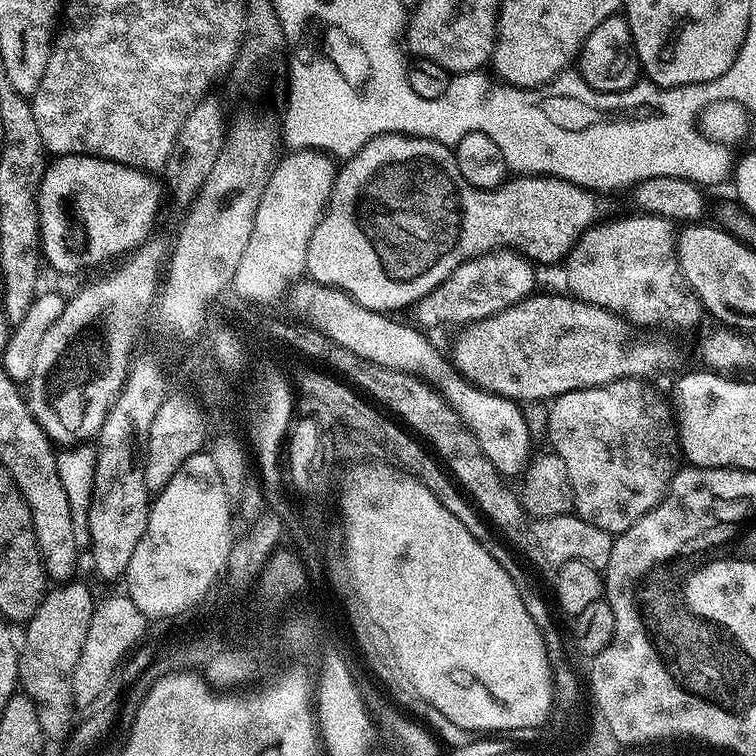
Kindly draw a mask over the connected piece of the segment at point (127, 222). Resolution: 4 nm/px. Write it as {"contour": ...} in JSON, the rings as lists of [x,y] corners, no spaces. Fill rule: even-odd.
{"contour":[[[56,156],[44,170],[36,206],[40,210],[40,246],[43,259],[56,272],[80,272],[92,268],[127,248],[136,248],[152,232],[160,208],[162,184],[155,175],[127,168],[101,156]]]}

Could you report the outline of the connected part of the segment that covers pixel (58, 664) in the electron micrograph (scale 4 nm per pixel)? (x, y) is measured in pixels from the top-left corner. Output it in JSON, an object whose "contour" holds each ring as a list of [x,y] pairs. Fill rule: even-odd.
{"contour":[[[64,582],[53,590],[45,591],[38,610],[23,625],[24,644],[19,649],[18,655],[18,684],[23,695],[29,696],[38,710],[38,722],[42,726],[45,737],[49,741],[67,741],[74,732],[72,719],[78,715],[78,709],[72,697],[72,679],[74,666],[78,666],[78,658],[82,655],[82,645],[86,643],[86,633],[90,630],[90,618],[94,614],[97,601],[92,600],[92,592],[84,584],[77,582]]]}

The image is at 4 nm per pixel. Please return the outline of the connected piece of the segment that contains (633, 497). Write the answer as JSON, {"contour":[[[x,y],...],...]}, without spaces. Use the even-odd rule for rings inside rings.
{"contour":[[[644,378],[615,380],[602,386],[567,392],[551,401],[549,408],[552,409],[548,412],[548,440],[552,443],[551,451],[558,458],[562,458],[562,462],[566,462],[566,474],[570,474],[572,507],[575,515],[581,516],[586,522],[590,522],[590,526],[598,526],[598,530],[606,530],[613,534],[630,530],[630,526],[634,526],[634,522],[638,522],[638,518],[642,518],[651,508],[655,508],[656,505],[664,499],[665,494],[668,493],[670,482],[676,477],[677,472],[679,472],[682,467],[680,433],[676,426],[673,409],[670,407],[669,401],[667,404],[667,402],[660,397],[659,390],[651,388],[648,383],[649,381]]]}

